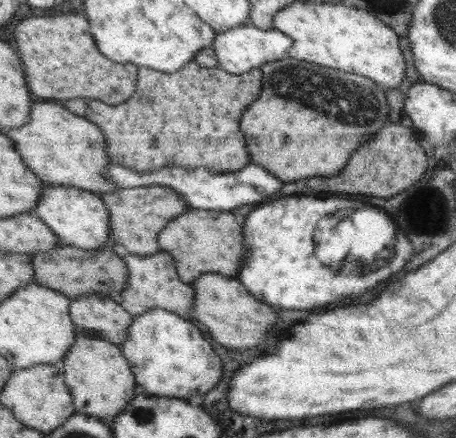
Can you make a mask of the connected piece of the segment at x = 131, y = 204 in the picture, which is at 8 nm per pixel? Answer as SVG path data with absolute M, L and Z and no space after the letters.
M160 185L145 187L118 188L114 193L100 196L109 212L110 240L122 244L130 254L150 256L162 249L158 244L158 235L171 221L184 214L190 206L171 188Z

